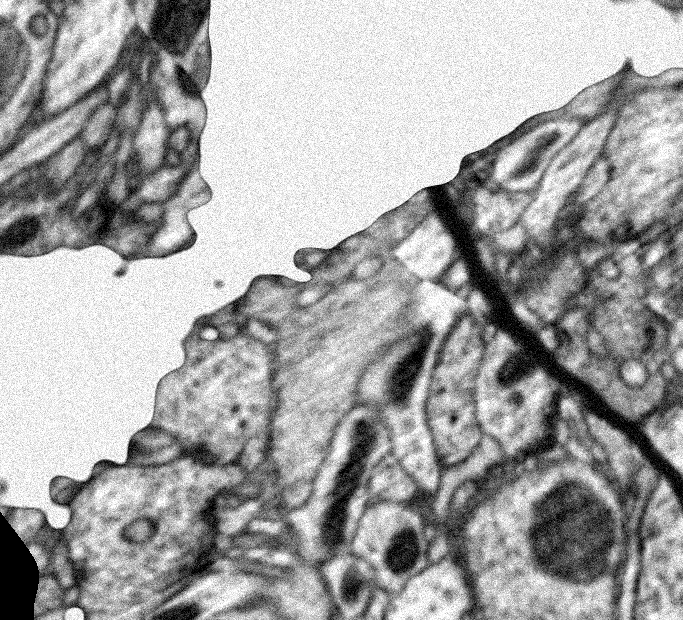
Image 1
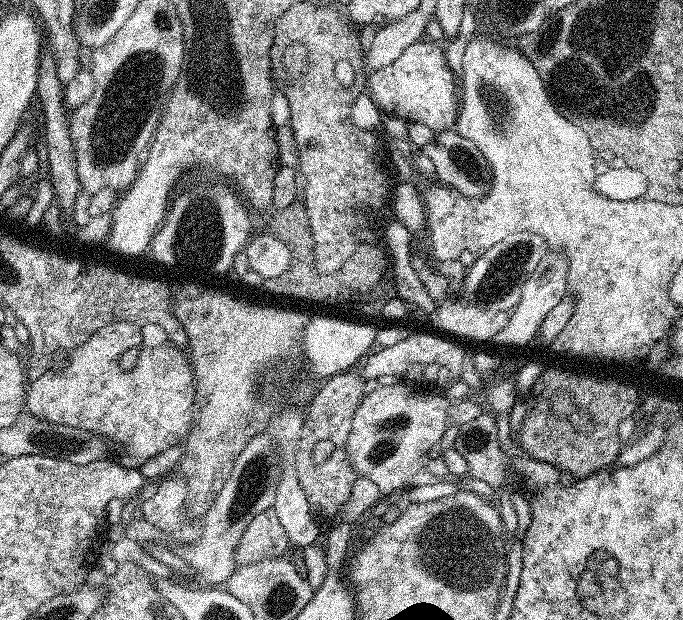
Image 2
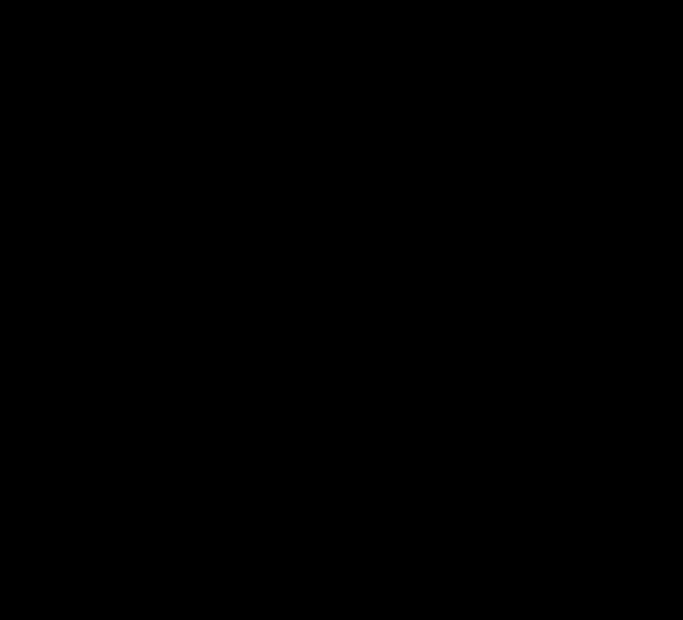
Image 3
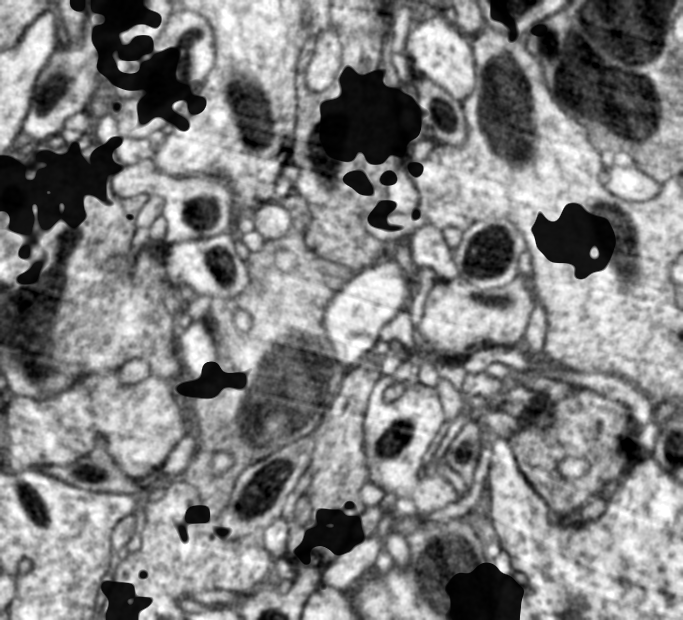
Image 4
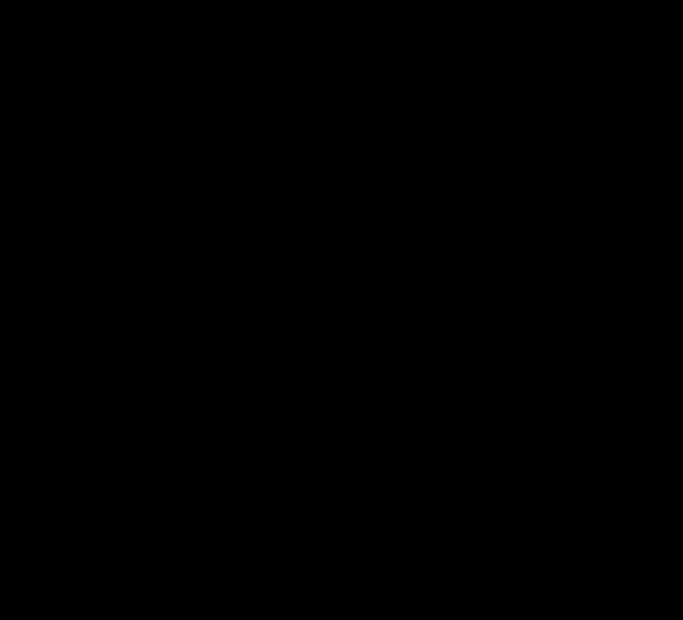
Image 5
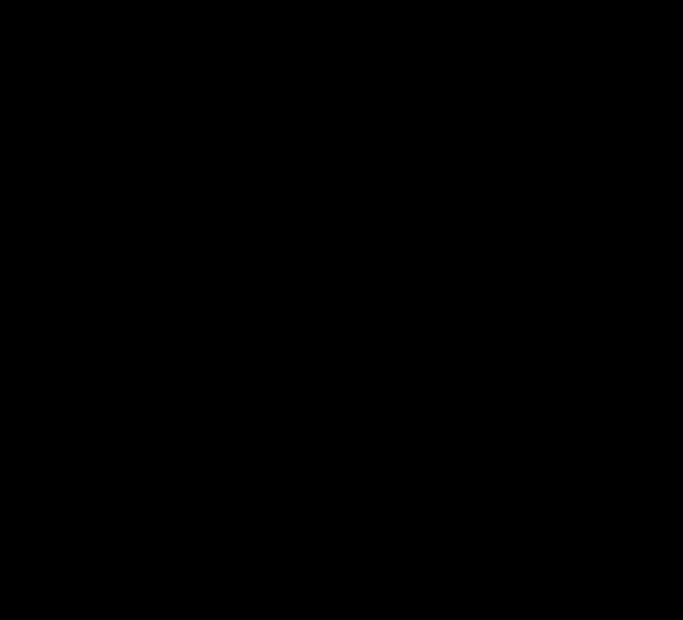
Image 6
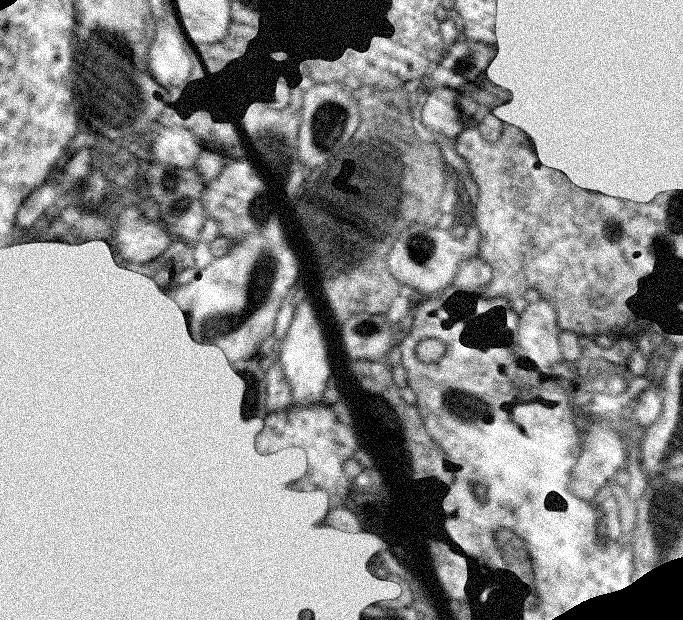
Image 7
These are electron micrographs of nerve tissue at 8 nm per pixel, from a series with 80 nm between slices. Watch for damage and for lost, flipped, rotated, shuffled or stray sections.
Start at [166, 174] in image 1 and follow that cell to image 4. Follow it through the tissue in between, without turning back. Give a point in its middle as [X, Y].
[195, 207]

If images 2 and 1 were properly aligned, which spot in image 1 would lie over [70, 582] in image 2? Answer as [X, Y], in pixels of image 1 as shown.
[179, 589]

